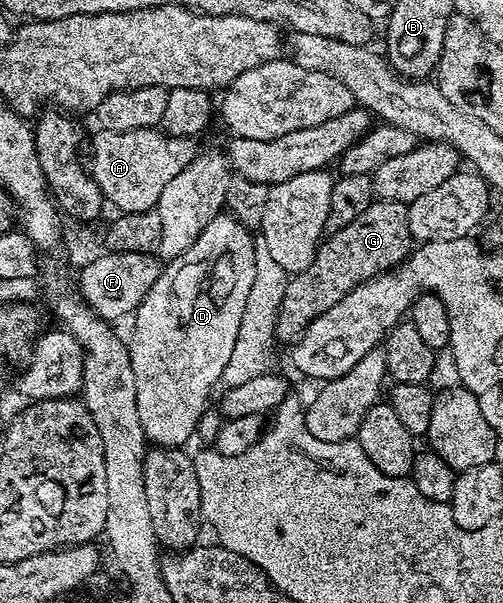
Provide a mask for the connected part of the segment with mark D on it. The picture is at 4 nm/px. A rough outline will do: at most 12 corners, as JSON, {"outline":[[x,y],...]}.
{"outline":[[219,214],[127,347],[145,439],[181,448],[235,360],[254,233]]}

